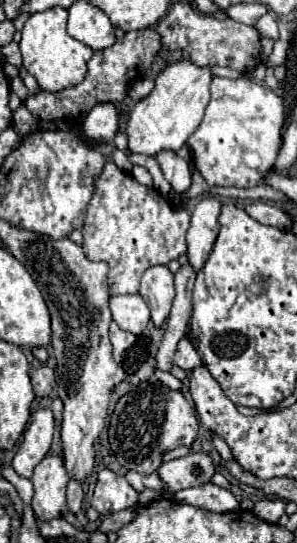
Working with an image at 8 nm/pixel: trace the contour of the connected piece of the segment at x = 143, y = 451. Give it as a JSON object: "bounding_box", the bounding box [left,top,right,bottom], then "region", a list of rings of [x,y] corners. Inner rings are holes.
{"bounding_box":[109,379,199,475],"region":[[[149,379],[133,387],[127,395],[123,395],[109,421],[109,443],[117,457],[117,461],[141,475],[151,475],[159,469],[163,453],[185,445],[191,447],[195,441],[199,423],[195,409],[187,403],[187,399],[179,391],[171,391],[167,387],[159,387],[157,379]],[[161,397],[161,407],[159,407]]]}

